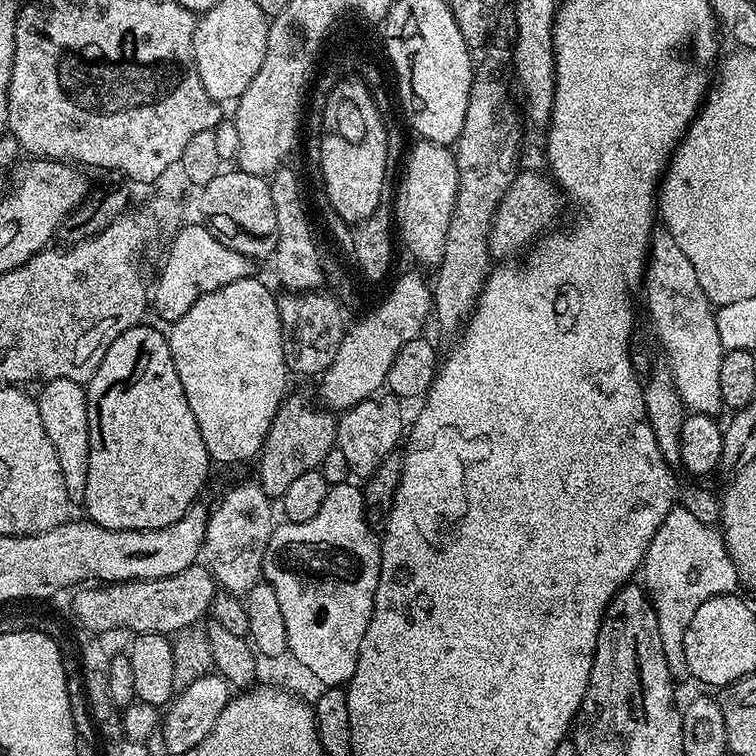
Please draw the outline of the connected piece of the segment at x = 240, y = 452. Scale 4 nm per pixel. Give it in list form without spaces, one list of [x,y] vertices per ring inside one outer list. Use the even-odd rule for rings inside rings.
[[[245,278],[235,280],[226,286],[222,286],[213,292],[207,292],[205,296],[200,296],[182,318],[178,318],[171,325],[172,332],[167,333],[168,345],[174,358],[174,366],[178,370],[178,378],[182,382],[182,390],[186,394],[186,402],[190,402],[190,410],[194,410],[194,422],[198,422],[198,430],[202,434],[202,442],[206,442],[206,450],[213,461],[220,464],[240,464],[243,460],[255,461],[259,457],[260,449],[264,447],[266,434],[271,430],[276,411],[286,399],[284,387],[288,384],[290,373],[284,367],[284,351],[282,350],[282,326],[280,325],[280,315],[276,305],[277,297],[272,296],[272,292],[257,278]]]

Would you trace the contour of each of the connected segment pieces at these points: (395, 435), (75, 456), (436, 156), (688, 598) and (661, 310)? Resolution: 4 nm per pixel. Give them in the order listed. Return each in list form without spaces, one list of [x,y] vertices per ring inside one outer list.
[[[377,394],[341,411],[336,420],[335,447],[346,454],[346,466],[353,477],[367,478],[387,456],[397,451],[400,435],[405,435],[404,412],[401,401],[391,394]]]
[[[58,378],[43,385],[40,396],[35,397],[38,414],[42,414],[42,426],[46,426],[46,438],[58,454],[58,466],[62,466],[62,482],[66,482],[69,501],[83,501],[86,494],[88,459],[90,458],[90,426],[88,425],[88,394],[85,385],[70,378]]]
[[[417,139],[415,143],[412,149],[407,149],[406,159],[402,164],[404,177],[399,177],[400,189],[394,192],[394,224],[398,229],[399,243],[400,240],[404,243],[405,250],[421,264],[421,269],[432,270],[442,262],[442,254],[446,250],[446,230],[450,230],[450,214],[454,214],[457,190],[456,158],[453,149],[443,144],[421,139]]]
[[[673,506],[666,514],[664,522],[658,526],[648,547],[648,553],[644,555],[643,576],[642,584],[652,605],[652,613],[656,616],[656,632],[661,637],[683,637],[685,630],[690,626],[690,618],[694,618],[694,610],[698,610],[702,602],[715,596],[735,593],[738,588],[734,562],[728,557],[728,551],[724,549],[724,541],[718,535],[717,529],[698,522],[698,518],[694,518],[694,514],[690,514],[690,510],[683,506]]]
[[[666,230],[655,231],[649,241],[645,282],[646,304],[664,350],[664,364],[671,372],[676,394],[687,411],[717,415],[723,409],[719,367],[724,349],[718,336],[715,311],[698,282],[694,266]]]

